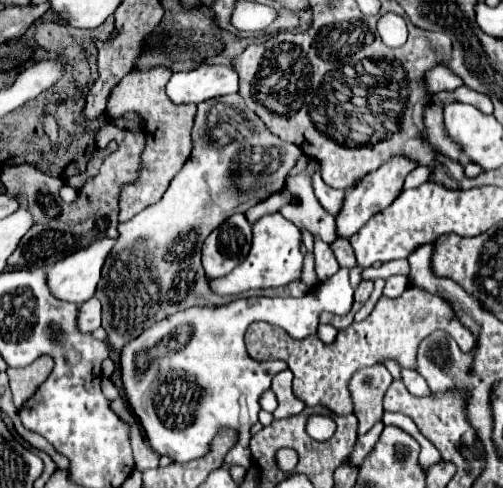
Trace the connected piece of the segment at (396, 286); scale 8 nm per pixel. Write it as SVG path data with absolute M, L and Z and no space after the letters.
M392 275L386 279L386 285L384 285L384 295L386 297L398 297L402 295L402 291L406 289L406 283L408 279L404 275Z

